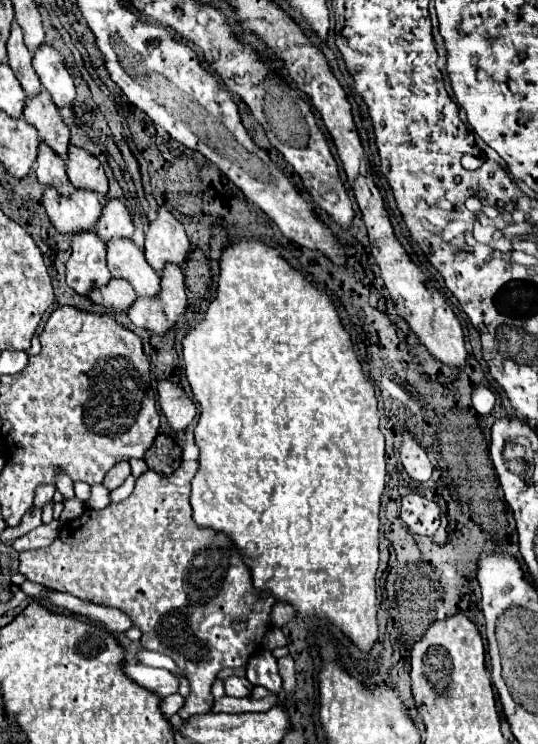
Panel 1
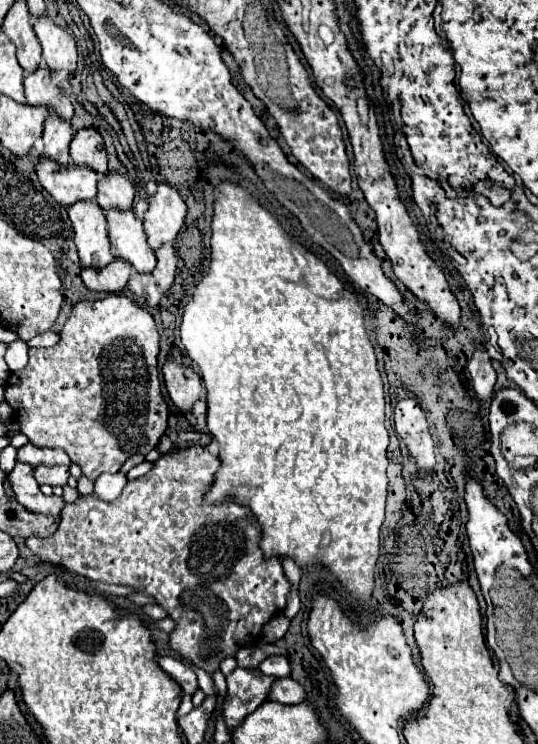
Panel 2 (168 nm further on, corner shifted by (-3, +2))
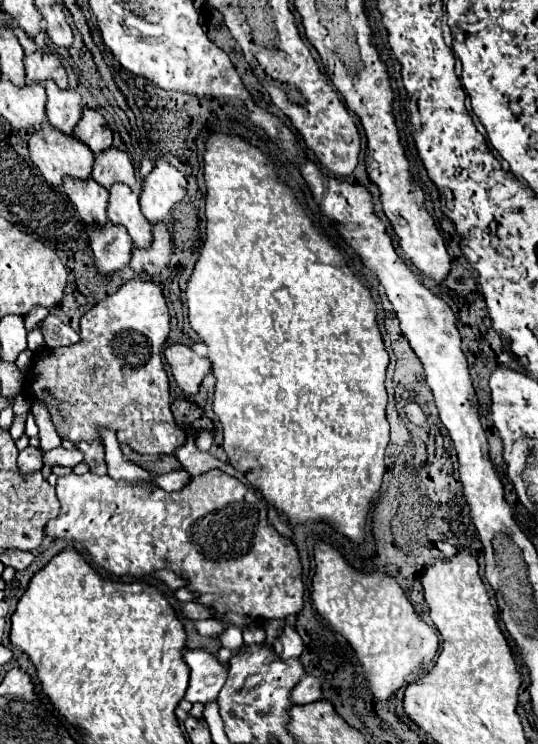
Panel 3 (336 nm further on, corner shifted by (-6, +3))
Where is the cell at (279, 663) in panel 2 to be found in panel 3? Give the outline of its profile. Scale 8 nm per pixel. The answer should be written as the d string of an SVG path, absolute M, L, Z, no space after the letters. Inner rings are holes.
M286 625L282 635L274 641L272 649L280 659L296 659L302 653L302 639L298 637L292 625Z

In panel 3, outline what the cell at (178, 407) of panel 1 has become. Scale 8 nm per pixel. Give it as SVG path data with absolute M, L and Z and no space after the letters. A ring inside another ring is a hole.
M172 345L164 351L166 361L172 369L172 375L176 377L178 389L186 395L192 397L198 393L202 379L210 373L210 361L206 357L198 357L190 351L186 345Z

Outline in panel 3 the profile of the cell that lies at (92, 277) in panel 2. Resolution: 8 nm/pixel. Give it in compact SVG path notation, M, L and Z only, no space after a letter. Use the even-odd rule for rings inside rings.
M108 225L108 229L88 229L94 265L100 275L108 277L122 271L132 259L132 239L124 229Z

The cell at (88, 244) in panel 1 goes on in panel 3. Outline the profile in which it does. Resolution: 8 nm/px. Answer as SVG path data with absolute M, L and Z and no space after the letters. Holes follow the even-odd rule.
M64 181L64 191L70 201L76 205L82 221L88 227L106 227L108 225L108 191L96 181Z

